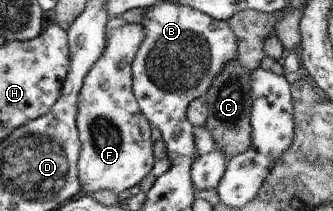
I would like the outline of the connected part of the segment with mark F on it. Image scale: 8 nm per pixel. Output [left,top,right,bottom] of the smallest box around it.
[76,16,156,195]

